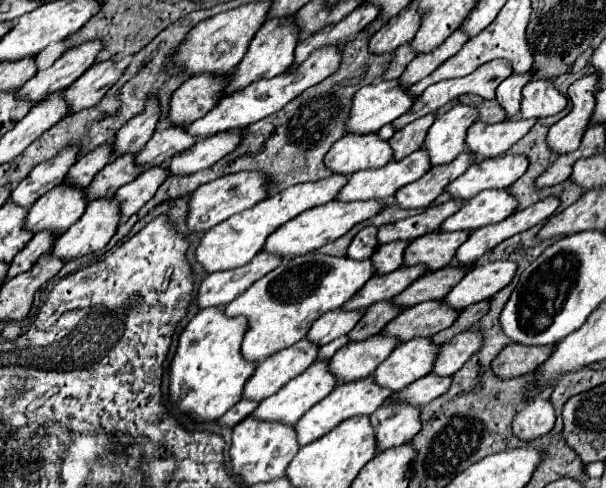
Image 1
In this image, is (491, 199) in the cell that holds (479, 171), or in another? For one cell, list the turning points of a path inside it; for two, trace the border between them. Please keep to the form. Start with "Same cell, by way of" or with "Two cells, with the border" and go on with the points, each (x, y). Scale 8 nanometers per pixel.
Two cells, with the border (463, 203), (465, 201), (470, 200), (470, 198), (477, 196), (478, 194), (480, 194), (480, 192), (486, 190), (508, 189)

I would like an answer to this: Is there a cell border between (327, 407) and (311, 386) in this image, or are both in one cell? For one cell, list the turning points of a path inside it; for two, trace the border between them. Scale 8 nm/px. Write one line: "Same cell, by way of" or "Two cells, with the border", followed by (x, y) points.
Two cells, with the border (293, 425), (312, 406), (315, 406), (322, 398), (328, 396), (337, 385)

